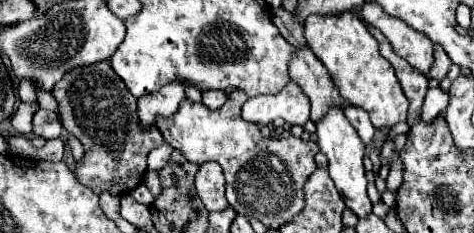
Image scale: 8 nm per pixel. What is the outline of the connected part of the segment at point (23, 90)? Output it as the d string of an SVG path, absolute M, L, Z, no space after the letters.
M22 79L17 89L21 101L25 101L26 103L37 102L35 89L30 80Z

